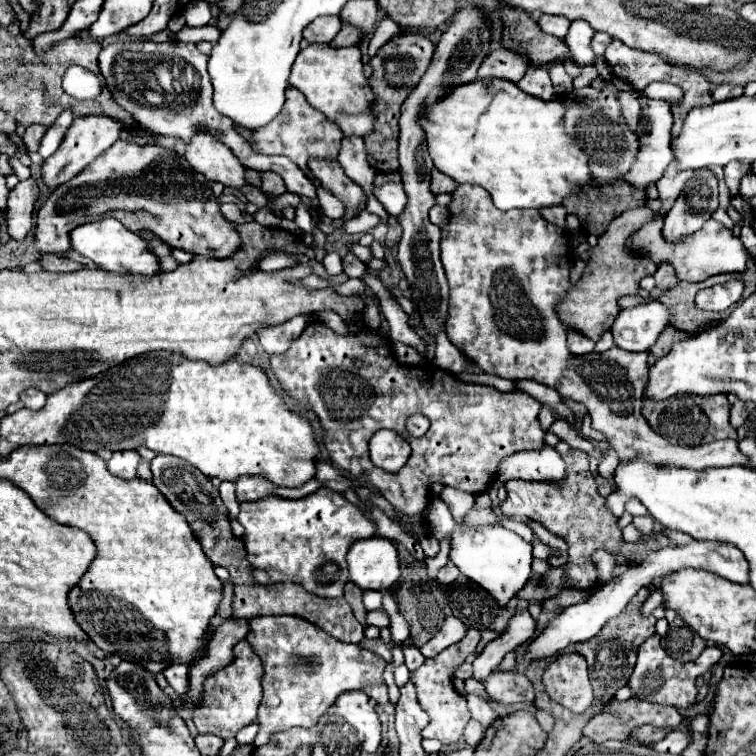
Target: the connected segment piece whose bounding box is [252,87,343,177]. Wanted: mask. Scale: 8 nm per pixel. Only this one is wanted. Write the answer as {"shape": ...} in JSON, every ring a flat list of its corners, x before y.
{"shape":[[290,87,286,93,284,109,264,129,254,131,252,147,260,149,260,153,288,157,310,177,309,158,337,159,342,139,343,134,340,133,340,129,336,129,336,125,328,123,320,111,312,109,312,105,308,105,308,101,302,97,302,93,298,89]]}

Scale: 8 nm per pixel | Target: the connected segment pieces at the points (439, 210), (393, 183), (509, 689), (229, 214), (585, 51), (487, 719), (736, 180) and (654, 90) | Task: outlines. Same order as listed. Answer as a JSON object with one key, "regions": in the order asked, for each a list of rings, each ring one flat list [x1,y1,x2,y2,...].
{"regions":[[[436,205,436,207,430,209,430,221,432,221,434,225,438,225,438,227,446,225,448,217,450,217,450,213,448,213,446,207,438,207,438,205]],[[378,173,374,181,374,195,394,217,398,217,408,203,408,197,402,189,402,177,398,173]],[[492,673,484,681,486,693,490,695,490,701,498,705,516,705,516,703,532,703,534,701,534,689,532,683,524,675,516,673]],[[224,201,224,203,220,203,220,213,222,213,228,221,232,221,232,223,248,223,248,221,254,221,252,215,240,213,240,207,238,207,236,201]],[[572,21,568,35,564,37,566,47,570,49,572,63,578,67,586,67,594,63,594,51,590,49,590,39,594,29,584,21]],[[466,695,466,701,468,701,468,709,472,713,472,719,480,721,482,725,492,725,492,721,496,719,496,713,494,709,488,705,488,701,484,701,482,697,478,695]],[[730,161,726,167,724,167,724,179,726,179,726,185,730,189,730,197,736,197,738,195,738,185,740,185,740,179,750,173,752,165,750,163,744,163,744,161]],[[652,82,646,89,644,94,649,99,679,101,684,93,677,85,666,82]]]}

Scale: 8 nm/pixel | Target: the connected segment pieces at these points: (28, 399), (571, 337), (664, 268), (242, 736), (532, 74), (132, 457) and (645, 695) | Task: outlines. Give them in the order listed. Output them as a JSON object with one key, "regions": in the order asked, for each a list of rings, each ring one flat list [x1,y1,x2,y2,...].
{"regions":[[[30,387,30,389,24,389,24,391,20,393,20,399,24,401,24,405,26,405,28,409,34,409,34,411,36,411,36,409,42,409,42,407,44,407,46,395,44,395,42,391]],[[568,327,568,349,574,353,574,355,586,355,594,349,594,341,584,337,580,331]],[[664,261,662,265,658,265,658,271,654,273,654,279,656,279,656,287,660,291,668,291,668,289,672,289,672,287,676,287,680,283,674,267,668,265,668,261]],[[250,723,248,727,244,727,244,729,238,733,236,741,238,741,240,745,248,745,248,743,252,743,252,739,256,737,256,733,258,733,258,723]],[[536,67,536,69,528,69,526,75,516,83,524,93,528,95,534,95,534,97,540,97,544,101,548,99,554,99,554,87,552,87,552,81,548,77,548,71,544,67]],[[114,451,108,461,108,469,116,477,134,479,136,469,138,469,138,461,140,461,138,451]],[[654,635,652,639,648,639,644,645,640,645,638,649,638,659,636,659,636,667,634,673,628,681,630,689,632,689,632,697,638,699,648,699,654,703,662,703,662,705,672,705,672,707,690,707,696,701,696,677,704,675,706,671,710,671,712,665,716,665,722,657,722,651,718,647,708,647,696,661,678,661,672,659,662,645,658,643,658,635]]]}

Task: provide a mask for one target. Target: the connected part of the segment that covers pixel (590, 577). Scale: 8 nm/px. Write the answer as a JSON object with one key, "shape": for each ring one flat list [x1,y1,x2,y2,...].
{"shape":[[572,449,564,455,568,465,568,481,564,481,564,489,556,489,556,485,532,485,530,481,508,481,508,497,502,503,504,515,522,515,532,521,542,523,550,533,562,537,570,547,570,559,562,567,548,567,542,577,532,577,528,583,516,593,516,599,524,601,544,601,560,593,562,587,578,587,582,591,592,591,598,581,598,569,592,563,592,553,604,549,608,553,618,553,624,545,622,529,618,527,618,519,608,511,606,499,598,493,596,479,588,471,588,455]]}

